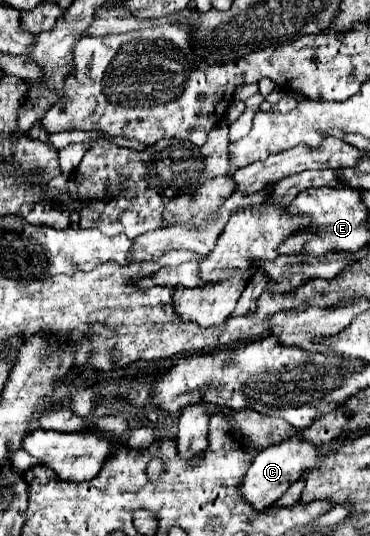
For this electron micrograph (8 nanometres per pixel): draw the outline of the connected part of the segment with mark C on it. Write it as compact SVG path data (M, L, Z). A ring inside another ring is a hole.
M288 439L278 445L272 445L256 455L256 459L252 461L248 473L244 475L238 487L238 493L256 511L266 511L276 499L280 499L286 493L286 489L300 477L302 471L318 465L318 455L320 451L310 443L304 443L302 439Z

